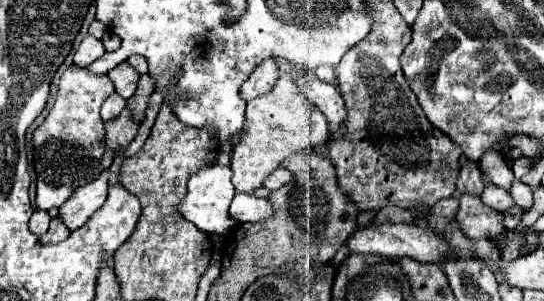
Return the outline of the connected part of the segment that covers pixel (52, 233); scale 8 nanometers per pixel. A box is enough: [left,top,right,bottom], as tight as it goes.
[38,217,70,243]

